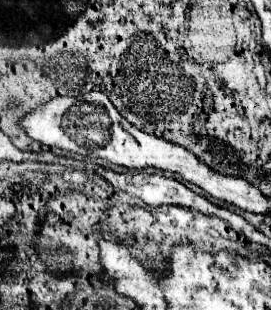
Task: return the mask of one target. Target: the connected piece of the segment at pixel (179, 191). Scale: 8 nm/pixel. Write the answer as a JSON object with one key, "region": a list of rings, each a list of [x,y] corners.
{"region":[[[100,167],[100,175],[106,177],[116,189],[136,195],[148,205],[180,205],[202,211],[206,215],[222,217],[222,207],[208,201],[204,195],[188,189],[184,183],[176,179],[144,173],[114,173],[104,167]]]}

